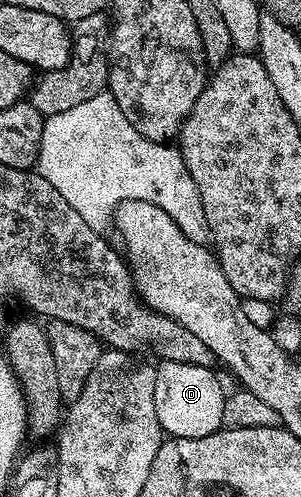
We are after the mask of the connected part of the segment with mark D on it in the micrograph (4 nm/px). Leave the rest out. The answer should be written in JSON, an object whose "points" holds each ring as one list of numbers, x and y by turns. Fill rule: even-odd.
{"points":[[162,360,155,371,155,414,159,414,162,433,170,437,203,438,222,428,223,402,227,392,221,389,221,380,213,368]]}

